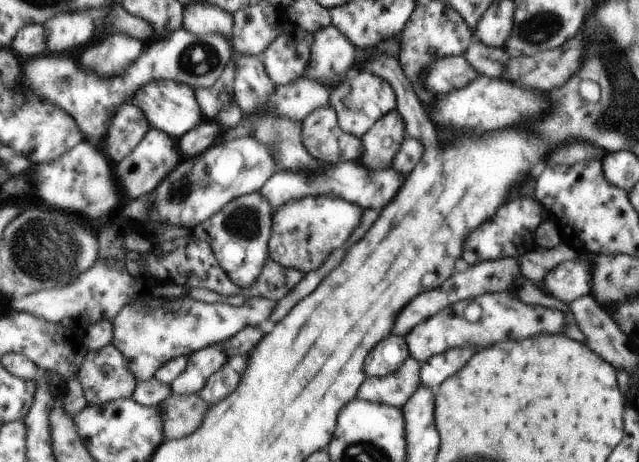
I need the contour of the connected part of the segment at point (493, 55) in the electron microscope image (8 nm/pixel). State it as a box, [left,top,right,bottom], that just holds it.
[462,39,510,77]

